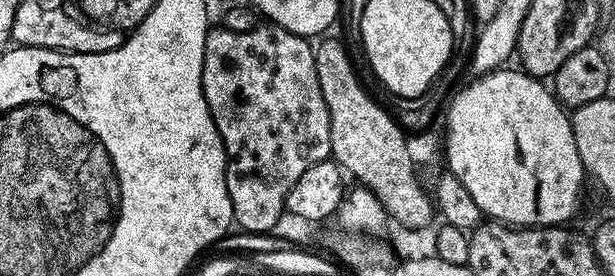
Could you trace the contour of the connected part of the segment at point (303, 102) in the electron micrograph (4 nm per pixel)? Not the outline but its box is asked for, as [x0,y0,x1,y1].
[202,26,332,233]

